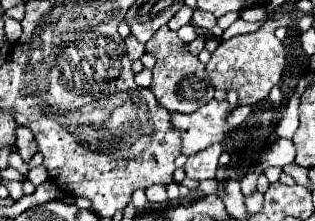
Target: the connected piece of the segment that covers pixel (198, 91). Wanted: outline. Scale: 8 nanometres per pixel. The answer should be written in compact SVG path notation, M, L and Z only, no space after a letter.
M166 26L158 28L154 32L154 38L150 38L146 42L146 52L156 56L156 60L158 60L154 70L152 70L154 72L154 80L152 80L150 90L156 94L160 106L164 106L170 112L190 114L190 112L198 110L200 106L204 106L206 102L210 102L214 98L214 90L216 88L212 86L204 64L194 54L190 54L188 44L182 42L176 32L172 32Z

